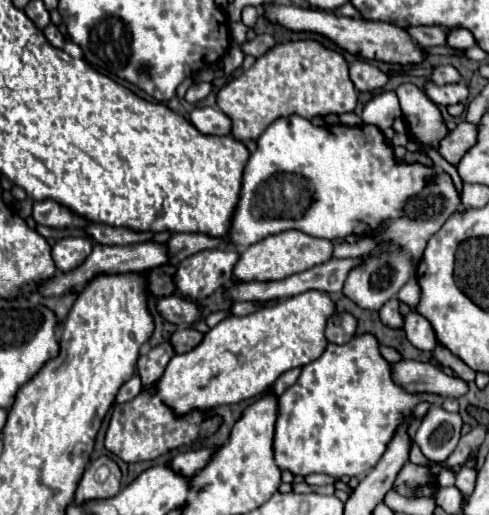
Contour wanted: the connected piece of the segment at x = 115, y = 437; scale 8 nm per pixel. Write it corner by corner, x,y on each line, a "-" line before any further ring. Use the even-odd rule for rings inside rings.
160,343
152,347
148,353
144,353
138,359
138,375
142,379
142,391
136,395
132,401
116,405
112,411
112,419
106,431
106,449
120,457
126,463
138,463
138,461
154,461
160,455
180,449
180,447
190,447
198,441
204,441
206,437
214,435
224,419
220,415
206,415
206,411
190,411
188,415
176,415
174,411
168,411
156,395
152,395
152,383
164,375
164,367
168,365
168,359
172,359
176,351
172,351
172,343

